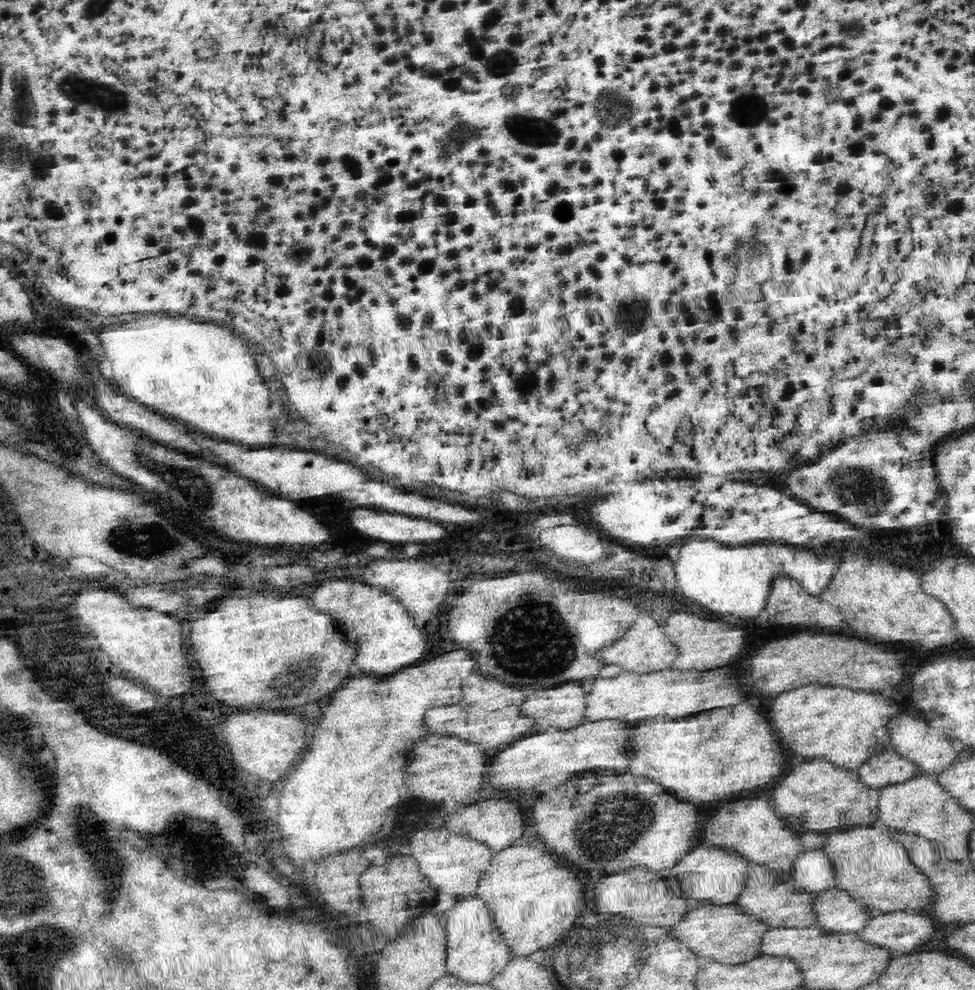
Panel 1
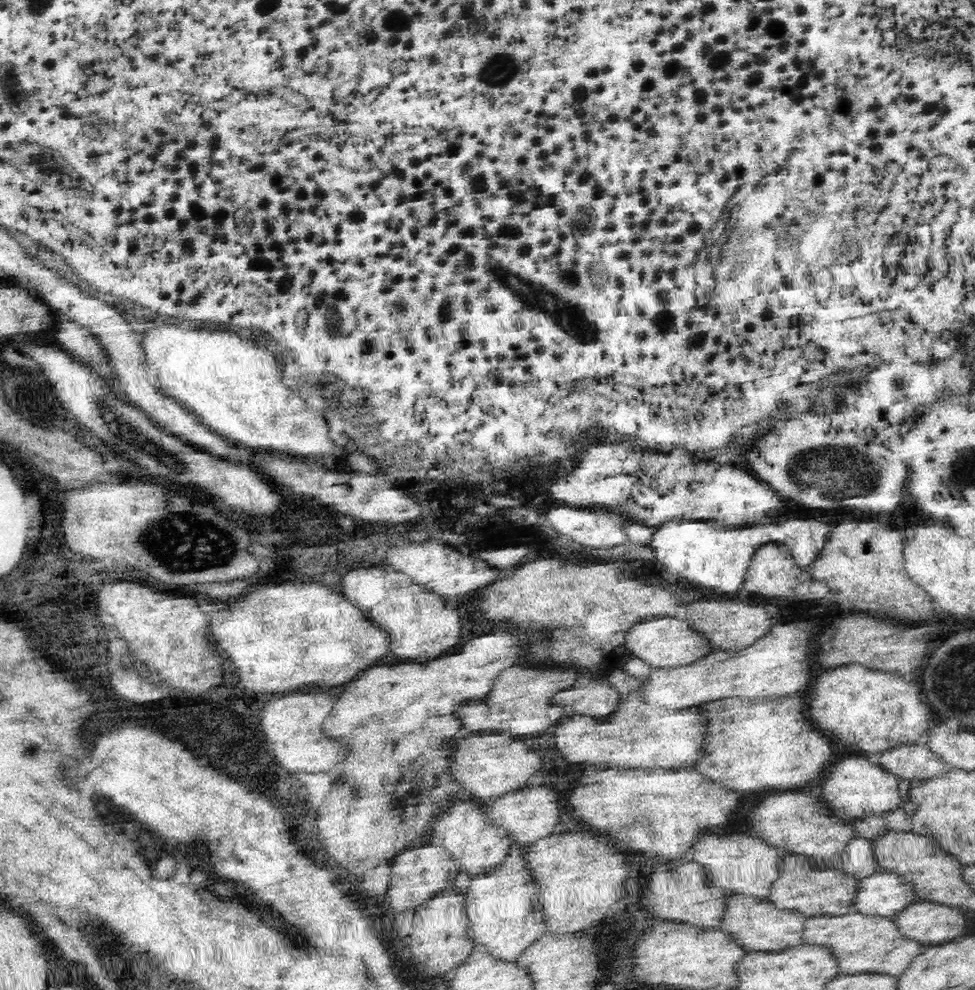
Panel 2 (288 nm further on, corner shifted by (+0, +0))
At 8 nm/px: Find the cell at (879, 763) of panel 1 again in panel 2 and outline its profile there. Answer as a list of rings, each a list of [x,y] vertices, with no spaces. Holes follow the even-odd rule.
[[[906,744],[896,746],[882,756],[874,758],[878,768],[888,774],[894,774],[898,780],[928,780],[946,774],[942,760],[934,756],[926,744]]]

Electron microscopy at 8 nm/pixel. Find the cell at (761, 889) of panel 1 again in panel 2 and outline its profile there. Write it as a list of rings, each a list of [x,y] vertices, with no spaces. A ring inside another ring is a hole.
[[[782,854],[782,864],[778,868],[778,878],[772,882],[770,894],[766,896],[766,902],[772,904],[778,910],[786,912],[798,912],[802,918],[818,918],[818,916],[846,916],[850,914],[852,896],[856,892],[856,884],[860,880],[854,880],[846,876],[844,872],[838,872],[836,868],[816,868],[808,862],[806,856],[792,856]]]

